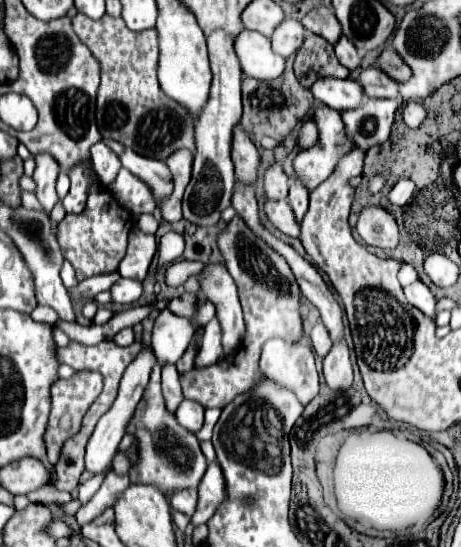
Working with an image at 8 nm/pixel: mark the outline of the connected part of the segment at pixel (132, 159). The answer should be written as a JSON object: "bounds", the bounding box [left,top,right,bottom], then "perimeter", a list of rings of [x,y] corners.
{"bounds":[120,148,172,200],"perimeter":[[[124,148],[124,152],[120,154],[120,162],[126,170],[130,170],[134,176],[138,176],[150,186],[156,200],[170,194],[172,178],[168,166],[162,160],[150,160],[146,156],[138,156],[130,148]]]}

